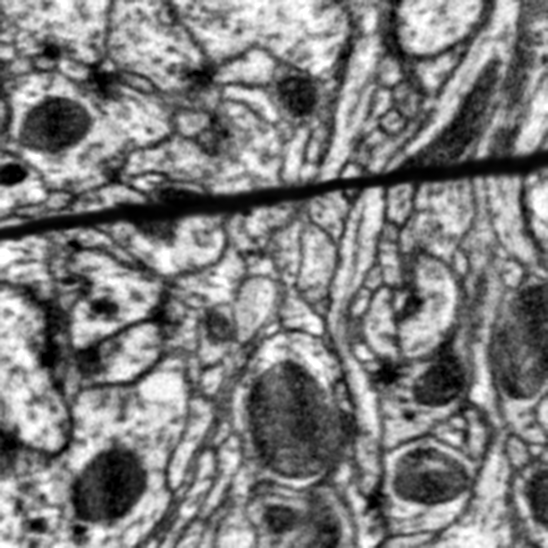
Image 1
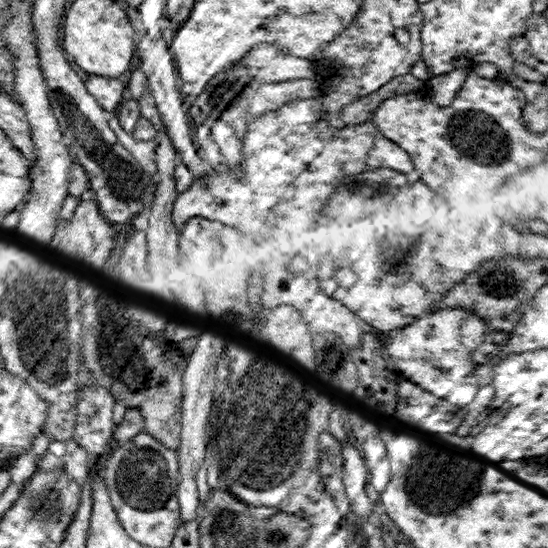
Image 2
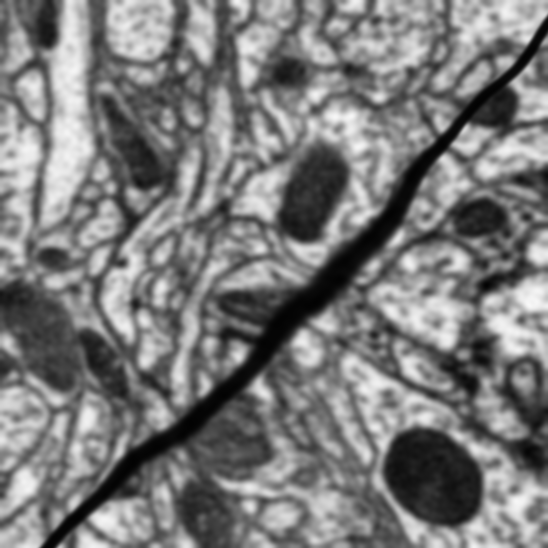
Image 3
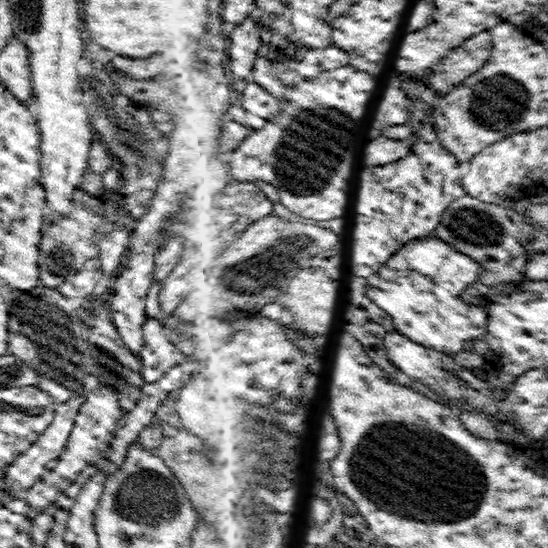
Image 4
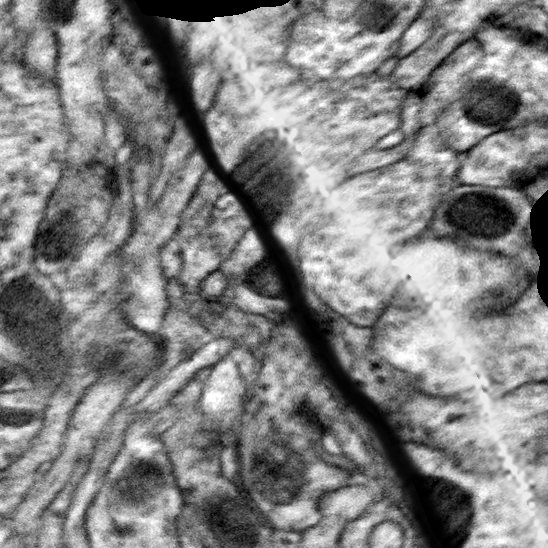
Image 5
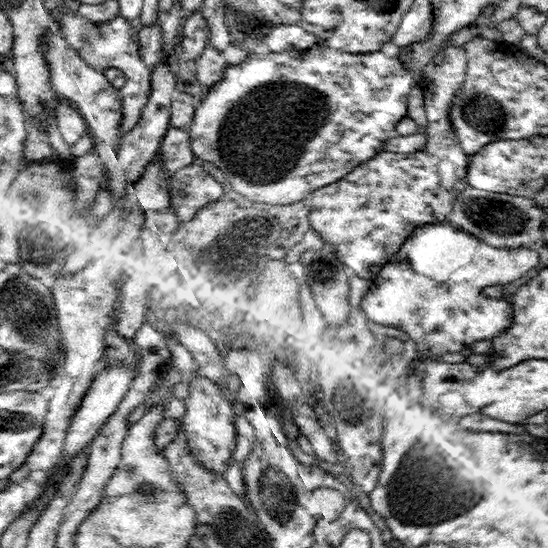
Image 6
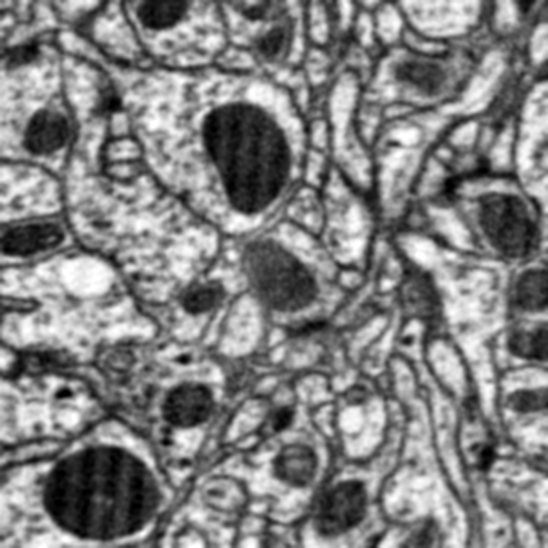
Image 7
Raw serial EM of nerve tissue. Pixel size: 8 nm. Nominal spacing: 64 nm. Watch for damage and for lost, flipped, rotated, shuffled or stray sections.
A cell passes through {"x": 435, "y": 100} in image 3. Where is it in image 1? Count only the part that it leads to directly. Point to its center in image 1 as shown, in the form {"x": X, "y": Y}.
{"x": 70, "y": 132}

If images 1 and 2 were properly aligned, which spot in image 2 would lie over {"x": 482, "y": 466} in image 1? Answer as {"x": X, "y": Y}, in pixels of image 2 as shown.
{"x": 103, "y": 467}

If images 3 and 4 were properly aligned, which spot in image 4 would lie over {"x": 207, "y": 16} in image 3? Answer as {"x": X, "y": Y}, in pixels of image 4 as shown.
{"x": 200, "y": 4}

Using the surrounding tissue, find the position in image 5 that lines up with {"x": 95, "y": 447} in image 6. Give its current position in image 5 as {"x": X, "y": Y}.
{"x": 100, "y": 435}

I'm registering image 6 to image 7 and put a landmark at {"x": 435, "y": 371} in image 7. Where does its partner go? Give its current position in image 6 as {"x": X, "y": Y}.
{"x": 125, "y": 388}

